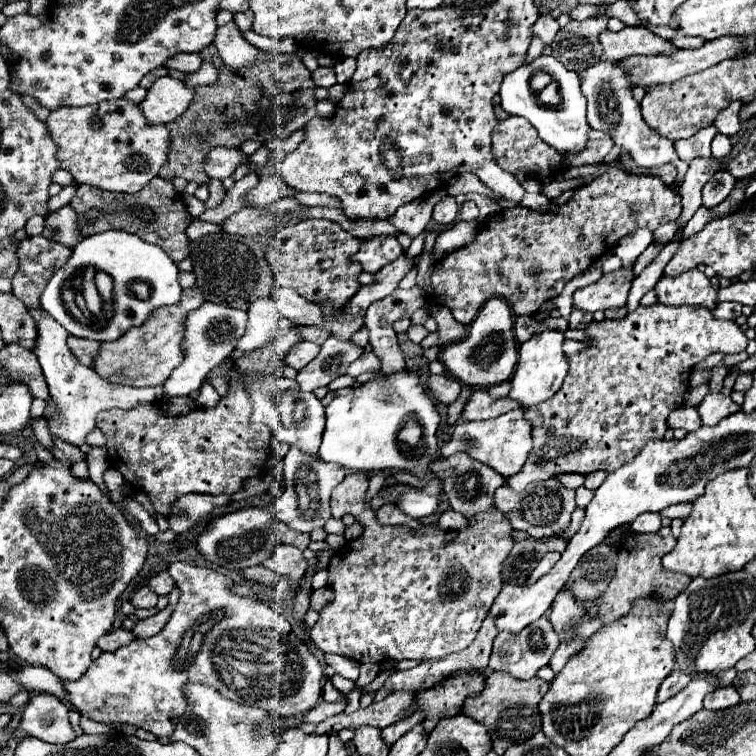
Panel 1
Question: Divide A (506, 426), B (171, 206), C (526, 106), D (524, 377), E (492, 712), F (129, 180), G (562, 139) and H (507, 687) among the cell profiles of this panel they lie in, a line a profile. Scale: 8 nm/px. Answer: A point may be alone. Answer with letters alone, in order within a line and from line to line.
A
B
C G
D
E H
F

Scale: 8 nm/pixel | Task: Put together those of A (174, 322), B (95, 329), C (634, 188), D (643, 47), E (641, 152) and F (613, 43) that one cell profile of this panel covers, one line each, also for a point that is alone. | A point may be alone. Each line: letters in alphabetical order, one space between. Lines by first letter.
A
B
C
D F
E

